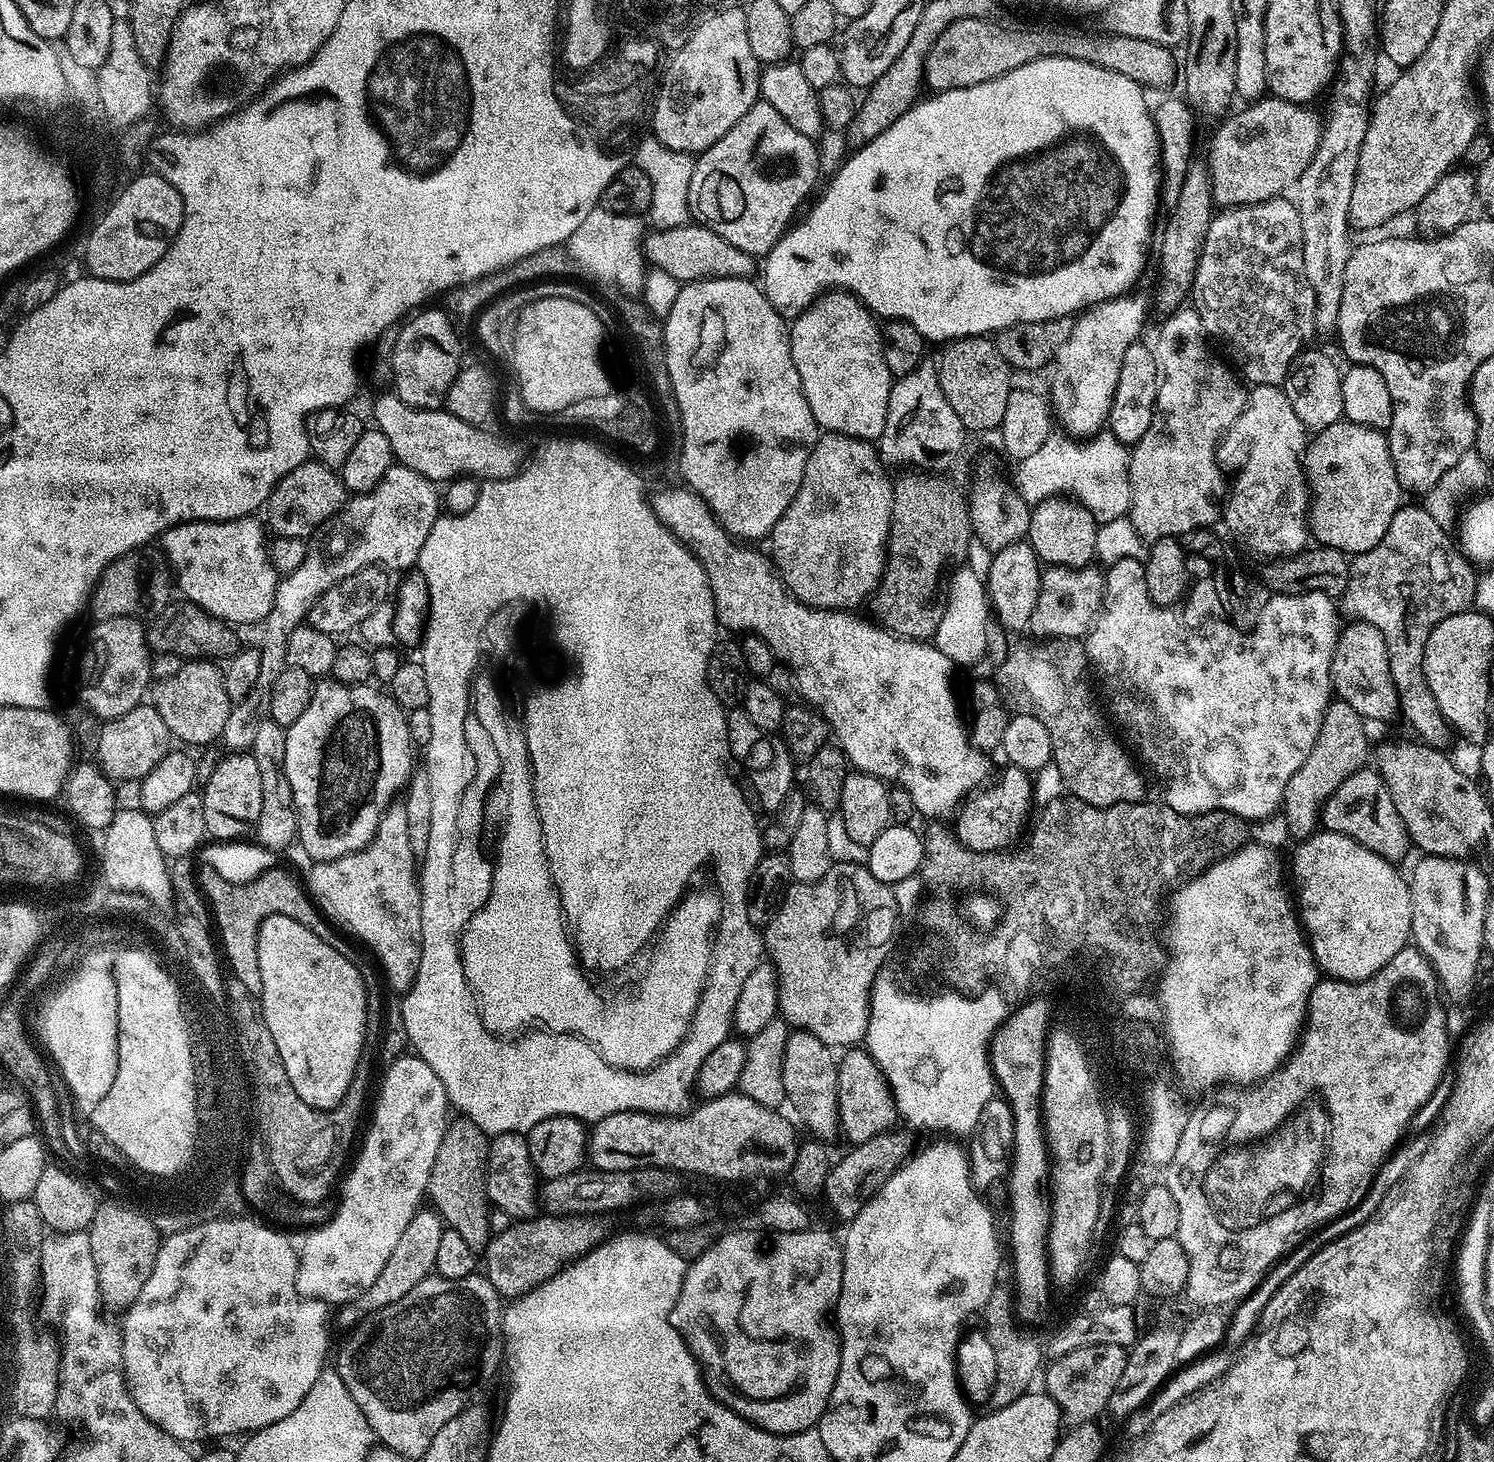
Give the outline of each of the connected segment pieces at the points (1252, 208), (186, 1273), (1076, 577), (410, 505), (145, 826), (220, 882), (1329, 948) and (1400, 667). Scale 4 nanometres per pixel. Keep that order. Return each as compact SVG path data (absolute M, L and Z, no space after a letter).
M1288 198L1241 204L1217 211L1206 230L1190 293L1191 303L1202 318L1202 326L1209 337L1224 343L1225 350L1232 355L1235 371L1252 386L1283 385L1294 358L1309 347L1311 340L1308 339L1312 332L1317 331L1316 295L1306 278L1302 262L1302 218L1295 203L1284 199Z
M226 1218L219 1224L210 1224L205 1227L193 1226L190 1229L182 1230L180 1233L165 1235L163 1237L160 1252L156 1256L154 1262L154 1270L150 1274L150 1278L146 1278L146 1282L142 1286L142 1290L138 1294L138 1298L133 1304L127 1305L124 1316L124 1324L120 1328L120 1349L122 1350L122 1358L128 1356L128 1367L124 1369L124 1375L132 1372L132 1376L180 1376L180 1380L208 1380L208 1424L204 1424L204 1432L200 1432L200 1442L211 1441L214 1436L236 1436L239 1432L243 1434L251 1434L260 1431L261 1428L270 1426L274 1422L278 1422L282 1418L286 1418L286 1414L290 1414L302 1402L302 1398L306 1398L306 1394L310 1394L310 1386L314 1386L314 1382L319 1379L320 1373L325 1371L326 1364L324 1359L329 1359L330 1348L328 1352L328 1311L329 1305L323 1300L312 1300L309 1296L303 1296L296 1285L296 1275L298 1269L293 1265L292 1251L288 1248L288 1244L281 1240L280 1236L272 1234L272 1231L266 1232L263 1228L258 1228L254 1224L249 1224L245 1220L232 1221Z
M1045 567L1040 574L1038 606L1034 606L1030 632L1036 638L1074 640L1087 637L1092 621L1104 604L1104 572L1099 567L1054 568Z
M393 463L390 470L382 478L377 488L370 495L364 494L352 504L356 512L360 512L360 525L348 536L348 545L341 556L327 560L322 553L313 551L298 570L281 575L274 590L274 606L270 606L270 614L262 618L251 629L251 647L260 651L260 688L268 692L268 684L274 686L278 674L286 666L286 642L289 634L307 617L312 603L326 590L341 582L348 575L364 567L379 565L385 570L404 568L408 570L420 559L420 551L424 548L426 534L434 526L436 517L442 512L442 496L436 493L437 485L427 480L418 470L410 470L402 463Z
M136 806L121 807L117 816L116 824L112 823L111 830L106 832L108 856L104 856L104 869L108 868L108 880L129 892L148 892L148 896L152 896L151 900L168 900L168 882L174 876L168 870L169 861L165 859L154 838L153 817Z
M201 867L204 873L204 885L207 888L203 899L212 903L212 912L216 915L216 926L220 930L218 944L222 949L222 956L225 961L242 970L242 979L249 987L260 989L260 971L258 970L258 930L260 921L271 916L285 916L295 920L303 920L307 923L308 929L322 942L334 946L338 954L351 957L352 948L335 932L337 929L322 915L316 907L311 895L306 891L305 885L300 884L288 872L283 872L283 867L271 868L266 874L254 878L245 884L226 882L222 874L216 874L214 870Z
M1317 830L1311 836L1299 841L1295 845L1296 853L1292 856L1292 868L1290 864L1290 876L1296 879L1296 892L1294 888L1294 896L1298 901L1298 915L1301 919L1306 938L1311 946L1312 953L1315 956L1317 967L1331 979L1342 980L1348 983L1360 983L1368 980L1378 972L1386 964L1390 962L1398 954L1399 950L1407 947L1412 933L1412 903L1410 902L1410 884L1404 876L1399 872L1397 865L1391 860L1382 858L1378 854L1374 854L1374 850L1366 850L1366 846L1362 846L1358 842L1354 842L1354 838L1346 838L1346 834L1338 834L1327 830Z
M1401 503L1394 518L1390 518L1386 534L1382 534L1382 542L1351 557L1348 565L1348 585L1342 597L1344 616L1346 614L1352 620L1361 620L1382 630L1382 638L1388 651L1390 674L1394 678L1394 686L1400 699L1400 712L1408 719L1409 726L1420 735L1417 737L1423 743L1439 749L1445 747L1444 743L1447 742L1448 736L1450 737L1450 729L1444 721L1442 710L1438 710L1438 702L1434 702L1434 694L1430 694L1430 686L1422 670L1426 638L1430 638L1430 630L1434 630L1438 622L1459 612L1469 611L1473 607L1478 581L1477 569L1457 547L1453 537L1451 540L1446 533L1446 528L1439 524L1424 506L1419 503Z

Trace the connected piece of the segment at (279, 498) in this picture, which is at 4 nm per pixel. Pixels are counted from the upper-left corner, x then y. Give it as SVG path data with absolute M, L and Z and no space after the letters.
M309 458L299 464L290 474L286 474L274 486L268 495L266 524L273 528L276 536L289 536L304 540L311 532L316 532L344 504L346 489L339 475L333 469L327 468L315 458Z

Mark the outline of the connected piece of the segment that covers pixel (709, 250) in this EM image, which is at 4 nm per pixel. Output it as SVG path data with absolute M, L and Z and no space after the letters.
M687 222L673 229L655 229L649 231L643 237L644 259L653 269L660 269L679 282L691 282L694 280L707 280L709 276L718 278L748 278L753 275L752 271L757 271L757 257L746 254L746 250L738 250L738 246L730 246L726 238L714 234L714 230L704 227L699 222Z

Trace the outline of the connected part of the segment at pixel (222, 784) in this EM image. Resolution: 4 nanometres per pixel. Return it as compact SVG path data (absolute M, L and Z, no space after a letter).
M233 751L221 758L210 780L202 787L202 797L205 830L213 841L247 837L262 814L262 777L251 751Z

